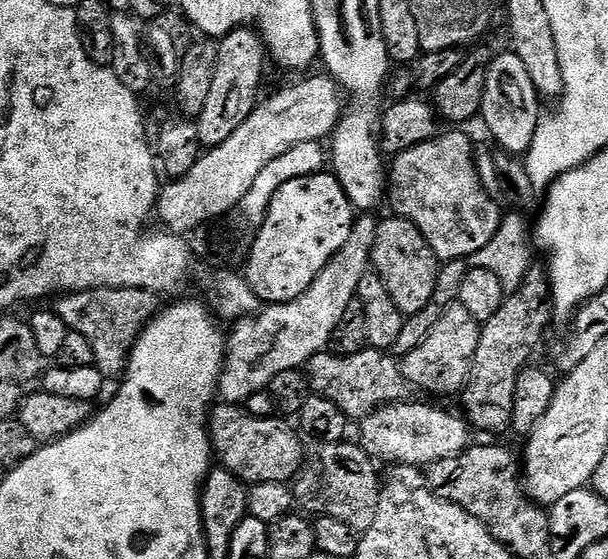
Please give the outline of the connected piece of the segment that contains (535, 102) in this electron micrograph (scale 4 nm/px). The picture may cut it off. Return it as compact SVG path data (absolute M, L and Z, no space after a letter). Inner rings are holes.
M514 53L496 54L491 60L491 68L485 81L485 97L481 120L487 126L489 134L495 138L495 147L516 157L526 156L531 150L533 133L537 133L541 110L541 96L536 91L533 81L529 81L529 73L525 70L525 61Z

